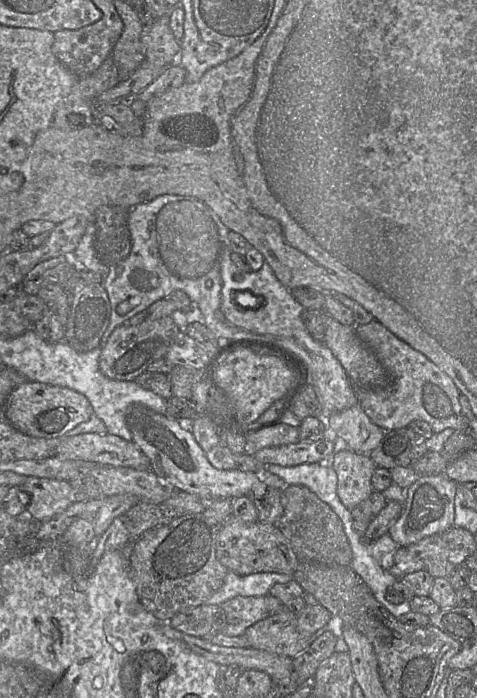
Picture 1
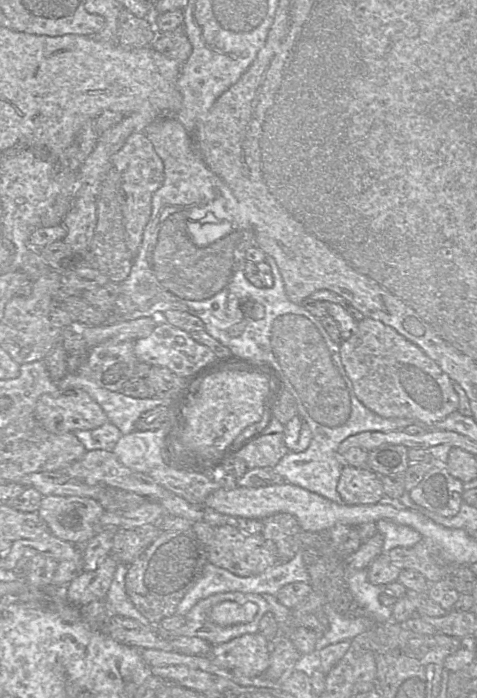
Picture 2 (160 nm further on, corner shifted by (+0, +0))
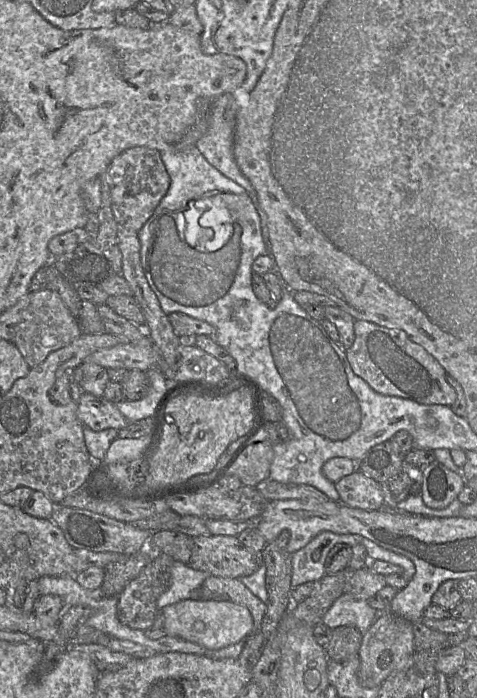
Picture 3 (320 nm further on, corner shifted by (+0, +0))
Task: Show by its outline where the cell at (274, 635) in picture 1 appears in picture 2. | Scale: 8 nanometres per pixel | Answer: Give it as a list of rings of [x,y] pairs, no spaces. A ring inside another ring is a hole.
[[[258,632],[244,634],[231,641],[212,645],[209,652],[212,662],[222,668],[228,669],[235,674],[244,676],[258,676],[264,673],[269,665],[271,644]]]

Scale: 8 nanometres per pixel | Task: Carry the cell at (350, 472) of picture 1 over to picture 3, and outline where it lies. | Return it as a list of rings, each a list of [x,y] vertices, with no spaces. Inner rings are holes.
[[[360,471],[353,472],[335,483],[341,503],[363,510],[379,510],[385,506],[382,485]]]

